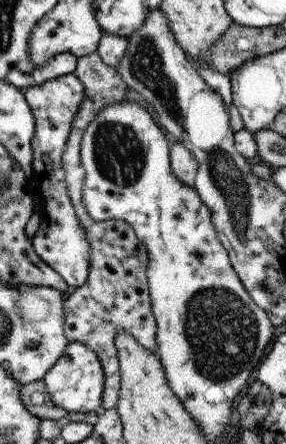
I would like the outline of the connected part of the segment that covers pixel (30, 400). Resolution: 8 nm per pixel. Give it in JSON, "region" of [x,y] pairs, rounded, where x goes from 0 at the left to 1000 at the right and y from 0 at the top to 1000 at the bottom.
{"region":[[[147,856],[84,865],[66,881],[73,908],[91,917],[91,923],[143,948],[175,944],[217,953],[231,946],[238,928],[178,908],[182,899],[161,883]]]}

